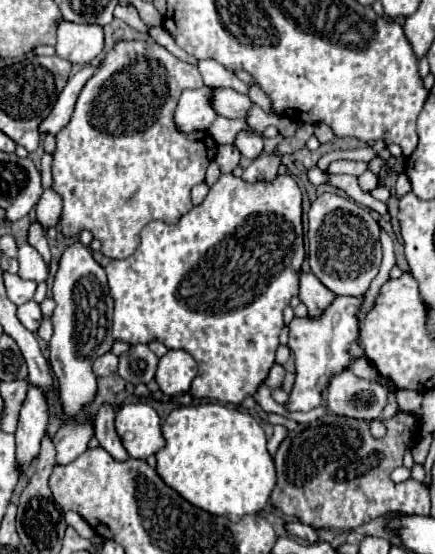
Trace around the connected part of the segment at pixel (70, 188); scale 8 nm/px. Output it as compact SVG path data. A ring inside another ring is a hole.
M121 40L113 46L113 50L103 58L103 62L99 64L97 72L87 80L87 84L83 86L77 104L75 104L75 112L71 116L71 122L57 134L57 148L53 152L53 190L57 194L63 196L63 212L61 212L61 232L65 236L77 236L79 230L87 228L93 232L93 236L101 242L101 252L109 258L127 258L135 252L137 244L139 244L139 232L141 228L151 222L151 220L163 220L167 224L175 224L183 214L187 214L193 204L191 204L191 188L195 184L201 184L205 180L205 170L209 166L209 162L215 158L217 154L217 142L209 136L209 132L203 130L195 130L195 132L183 132L177 128L175 124L175 108L179 102L179 96L183 94L183 90L195 90L201 88L201 74L197 70L197 66L179 60L177 56L173 56L165 46L157 44L157 42L143 42L143 40Z

